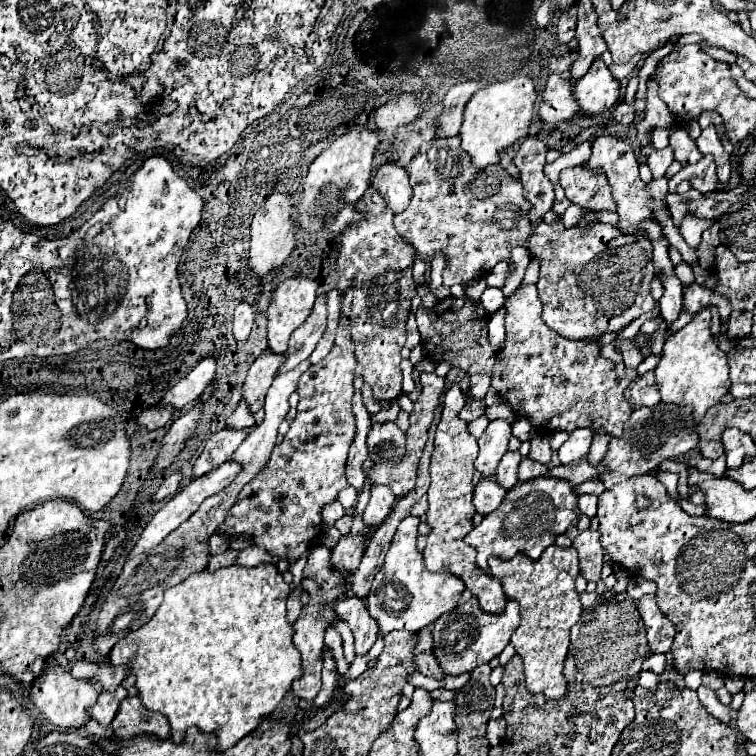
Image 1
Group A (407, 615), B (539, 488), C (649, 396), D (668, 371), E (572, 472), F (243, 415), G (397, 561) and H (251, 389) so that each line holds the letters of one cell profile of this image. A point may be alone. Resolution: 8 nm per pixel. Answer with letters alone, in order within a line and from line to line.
A G
B
C
D
E
F
H

